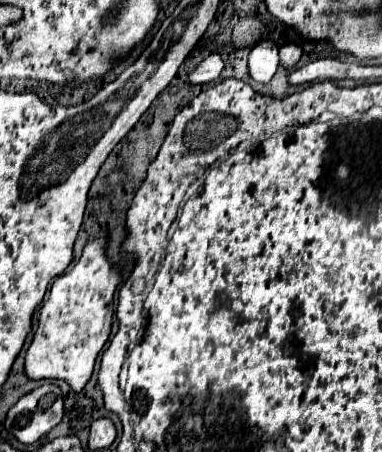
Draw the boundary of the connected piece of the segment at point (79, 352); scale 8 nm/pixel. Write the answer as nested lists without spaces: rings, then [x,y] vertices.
[[[106,234],[94,236],[82,252],[76,266],[58,276],[50,288],[48,302],[40,310],[38,328],[26,352],[24,370],[30,378],[62,378],[74,392],[80,392],[94,370],[94,360],[110,336],[112,326],[112,298],[120,276],[110,268],[104,254]]]

